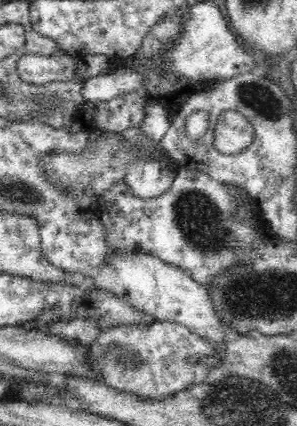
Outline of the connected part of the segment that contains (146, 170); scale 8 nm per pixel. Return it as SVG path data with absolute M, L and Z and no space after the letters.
M140 161L129 166L125 182L133 196L153 200L171 188L175 175L176 170L172 167L162 166L158 162Z

